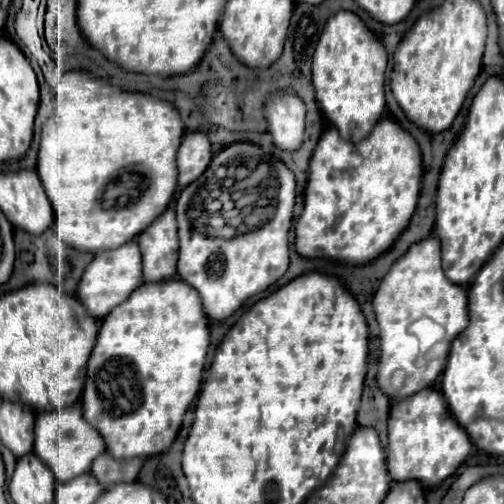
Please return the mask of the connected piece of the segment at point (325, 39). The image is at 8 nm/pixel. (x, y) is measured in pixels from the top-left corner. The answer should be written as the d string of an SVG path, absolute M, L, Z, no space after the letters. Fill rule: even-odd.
M338 11L328 19L312 57L316 101L324 117L346 141L358 143L384 115L384 73L388 53L380 39L352 11Z

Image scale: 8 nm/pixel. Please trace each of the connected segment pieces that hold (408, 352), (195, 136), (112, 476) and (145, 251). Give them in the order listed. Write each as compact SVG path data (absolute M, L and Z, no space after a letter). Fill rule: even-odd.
M426 237L410 245L410 249L390 267L390 271L382 279L372 303L376 311L382 349L380 369L376 377L380 389L390 399L404 399L408 395L414 395L416 391L422 391L424 387L432 387L446 365L450 341L468 325L468 297L462 287L448 283L448 279L444 277L440 263L440 241L436 237ZM422 317L430 317L446 331L444 339L426 353L420 353L416 349L414 335L410 333L410 325Z
M188 131L182 137L182 145L178 151L178 185L186 187L196 181L212 159L212 145L202 131Z
M104 451L104 455L100 455L100 459L94 459L92 463L92 473L104 487L114 483L136 481L140 469L142 469L142 459L120 461L120 459L114 459L108 451Z
M174 209L164 211L156 223L138 235L144 265L144 281L164 281L176 275L178 235Z

